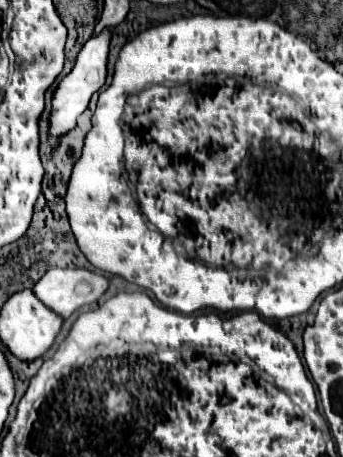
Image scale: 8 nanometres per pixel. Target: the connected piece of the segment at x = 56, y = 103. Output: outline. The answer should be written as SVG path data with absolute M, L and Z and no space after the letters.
M103 29L103 33L91 37L81 53L77 55L75 67L69 75L63 77L63 81L59 83L55 95L53 95L53 111L51 111L51 137L57 139L59 135L67 133L69 129L73 129L77 125L77 117L87 109L89 99L93 93L97 93L107 79L107 61L109 61L109 45L111 45L111 37L113 31L111 29Z

